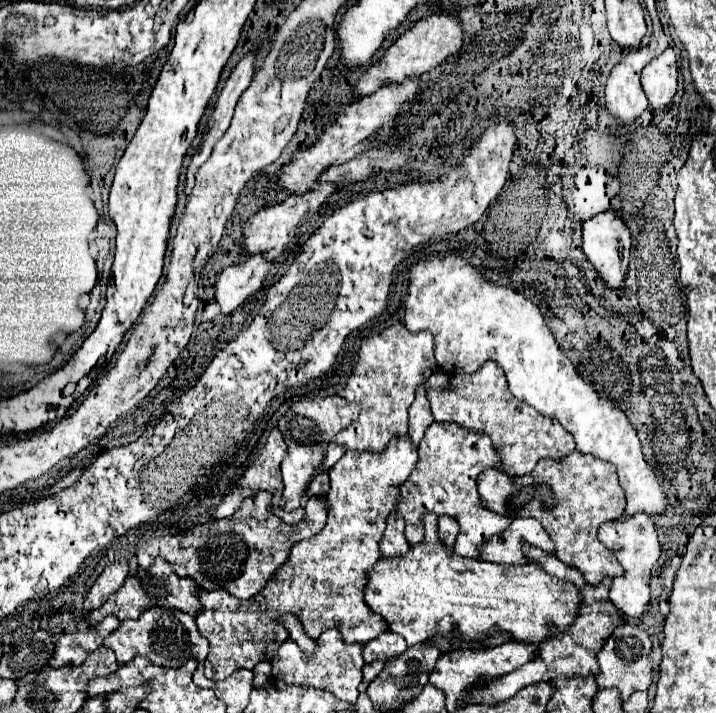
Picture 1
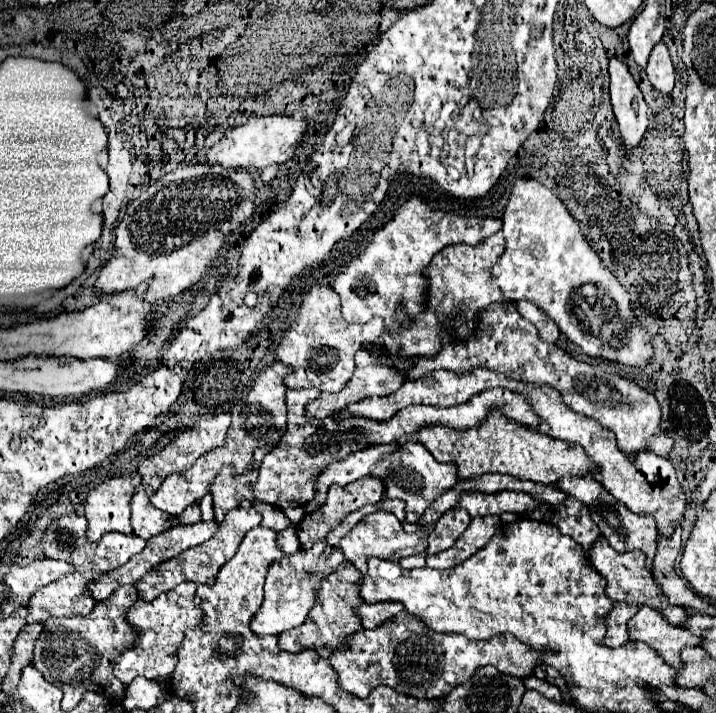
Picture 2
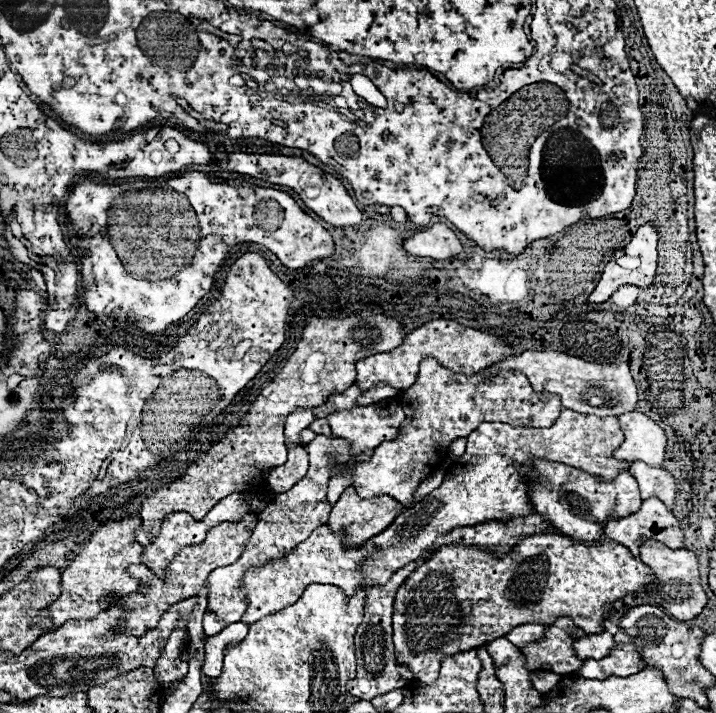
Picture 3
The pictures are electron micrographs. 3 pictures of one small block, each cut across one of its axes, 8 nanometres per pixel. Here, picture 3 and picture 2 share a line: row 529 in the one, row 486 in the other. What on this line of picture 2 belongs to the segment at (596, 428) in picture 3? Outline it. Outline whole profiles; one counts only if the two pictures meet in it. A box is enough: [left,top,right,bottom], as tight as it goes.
[304,442,460,524]

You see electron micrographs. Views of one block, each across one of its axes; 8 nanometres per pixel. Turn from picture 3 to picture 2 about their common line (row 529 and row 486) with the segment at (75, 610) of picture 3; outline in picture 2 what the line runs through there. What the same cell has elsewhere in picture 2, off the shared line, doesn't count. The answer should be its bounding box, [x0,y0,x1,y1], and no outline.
[86,474,138,542]

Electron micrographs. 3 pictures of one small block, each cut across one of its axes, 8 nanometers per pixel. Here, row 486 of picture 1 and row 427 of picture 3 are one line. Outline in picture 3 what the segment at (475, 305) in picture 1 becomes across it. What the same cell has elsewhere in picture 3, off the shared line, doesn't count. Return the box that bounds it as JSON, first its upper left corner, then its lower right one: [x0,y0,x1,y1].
[616,412,666,466]

